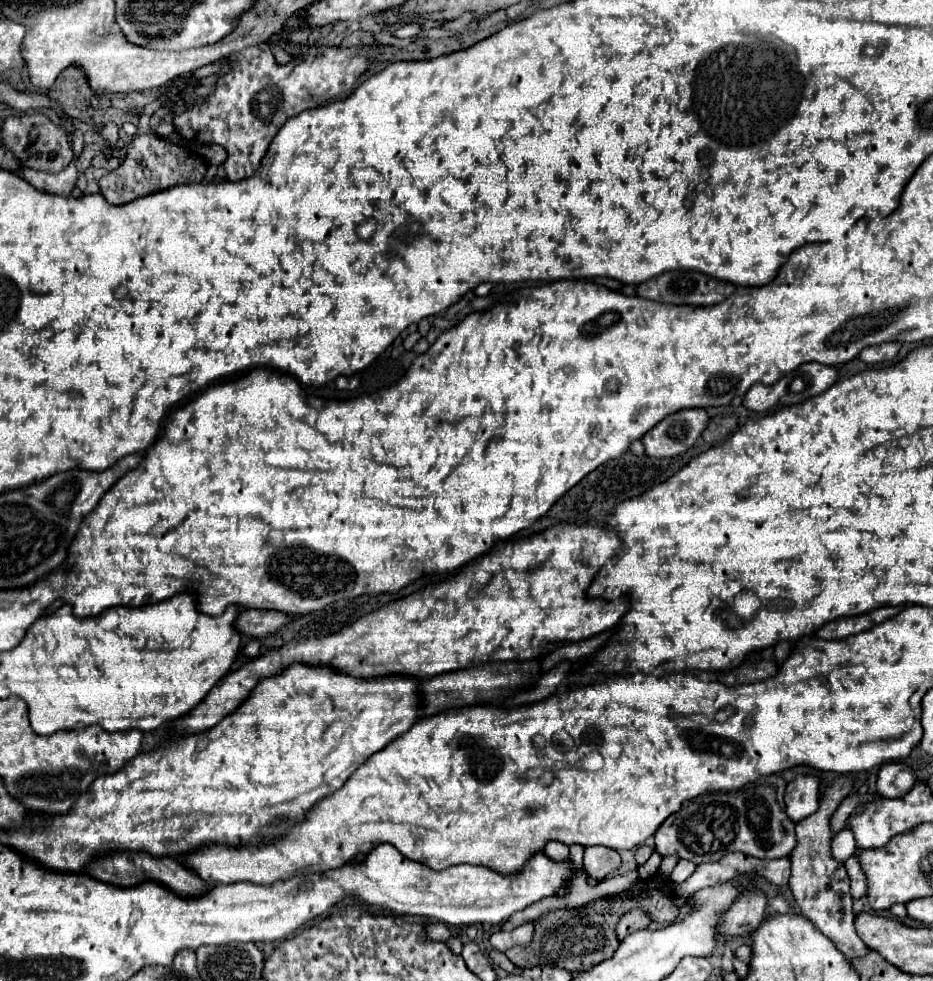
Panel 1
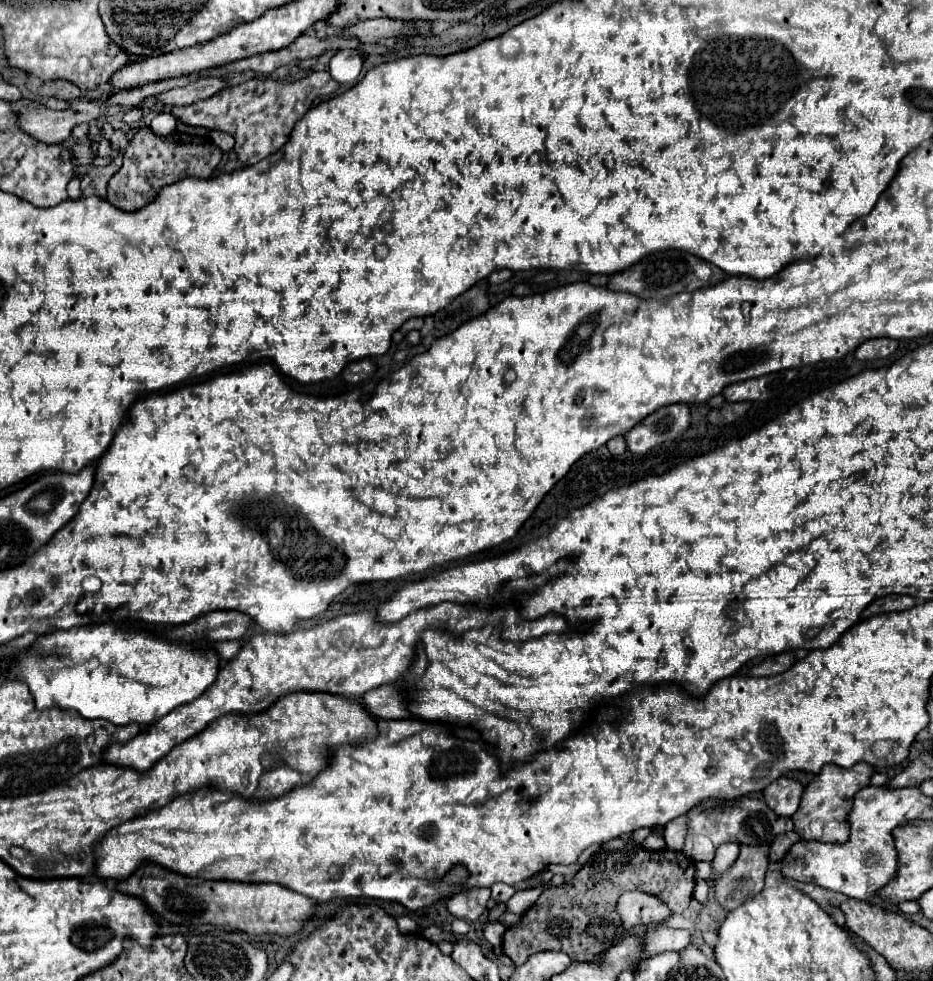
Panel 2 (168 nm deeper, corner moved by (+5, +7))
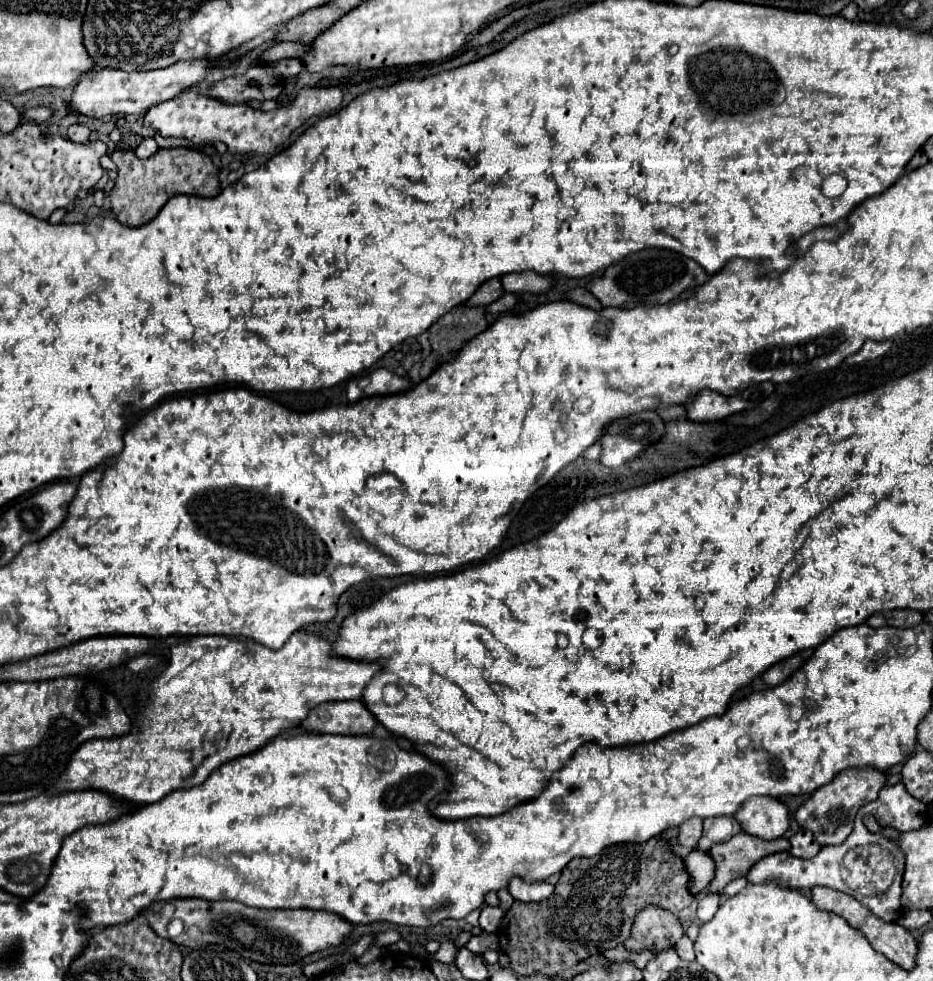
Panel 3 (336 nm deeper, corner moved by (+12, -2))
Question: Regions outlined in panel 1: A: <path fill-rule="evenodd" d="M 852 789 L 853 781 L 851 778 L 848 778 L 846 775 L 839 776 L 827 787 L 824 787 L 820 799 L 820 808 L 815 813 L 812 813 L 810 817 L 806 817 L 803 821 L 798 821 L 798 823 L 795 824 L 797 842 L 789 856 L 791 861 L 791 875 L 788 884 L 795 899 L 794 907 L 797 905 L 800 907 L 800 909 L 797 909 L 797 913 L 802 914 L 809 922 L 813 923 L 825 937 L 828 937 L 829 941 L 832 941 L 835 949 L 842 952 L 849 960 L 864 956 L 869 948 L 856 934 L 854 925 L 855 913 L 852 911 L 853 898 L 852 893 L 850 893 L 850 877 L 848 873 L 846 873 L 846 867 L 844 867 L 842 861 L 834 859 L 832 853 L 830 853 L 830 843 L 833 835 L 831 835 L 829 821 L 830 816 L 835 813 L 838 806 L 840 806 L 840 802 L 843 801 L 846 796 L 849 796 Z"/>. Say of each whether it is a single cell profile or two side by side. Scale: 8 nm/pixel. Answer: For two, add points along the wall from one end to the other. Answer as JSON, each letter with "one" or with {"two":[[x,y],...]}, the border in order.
{"A":"one"}

